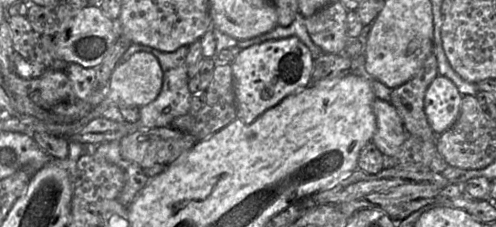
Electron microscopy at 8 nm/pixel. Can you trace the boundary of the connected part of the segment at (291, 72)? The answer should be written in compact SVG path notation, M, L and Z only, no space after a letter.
M297 37L266 41L241 50L231 67L236 118L253 123L290 94L308 87L313 62L311 52Z

